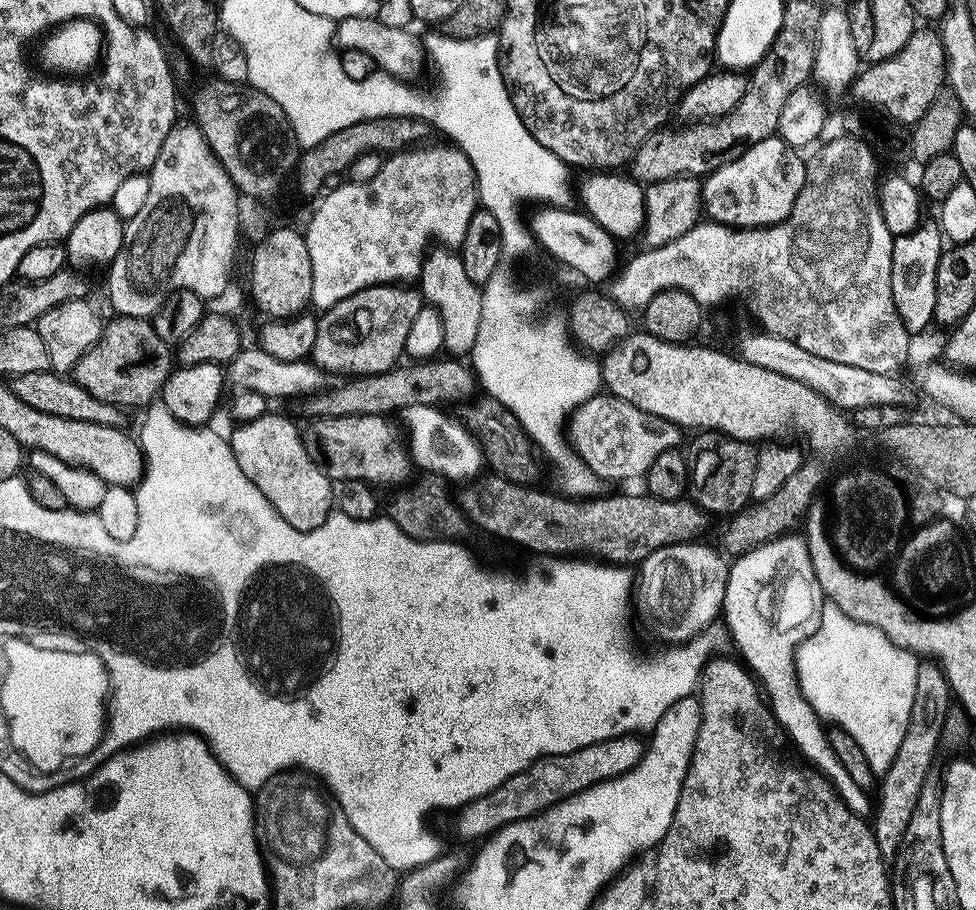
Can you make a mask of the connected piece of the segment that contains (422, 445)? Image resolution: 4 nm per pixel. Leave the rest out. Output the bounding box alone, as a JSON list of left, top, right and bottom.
[400,406,487,484]

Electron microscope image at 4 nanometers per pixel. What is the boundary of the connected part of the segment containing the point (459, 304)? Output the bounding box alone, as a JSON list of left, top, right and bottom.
[418,250,483,356]

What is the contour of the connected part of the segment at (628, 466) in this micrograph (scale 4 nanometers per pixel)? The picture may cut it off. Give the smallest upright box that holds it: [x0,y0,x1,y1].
[568,394,684,481]

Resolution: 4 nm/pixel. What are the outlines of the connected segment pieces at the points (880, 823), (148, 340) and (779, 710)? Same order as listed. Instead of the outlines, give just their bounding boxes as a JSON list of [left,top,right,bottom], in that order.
[[872,660,954,859],[72,317,174,408],[723,534,874,818]]

